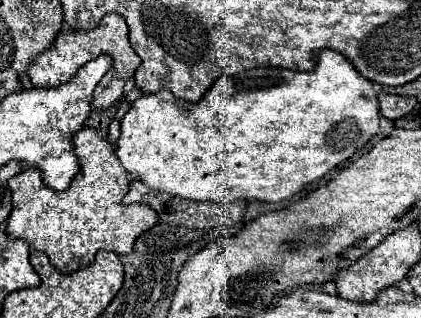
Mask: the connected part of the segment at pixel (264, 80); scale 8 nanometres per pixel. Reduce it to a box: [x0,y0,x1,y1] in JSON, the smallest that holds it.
[117,50,379,202]

